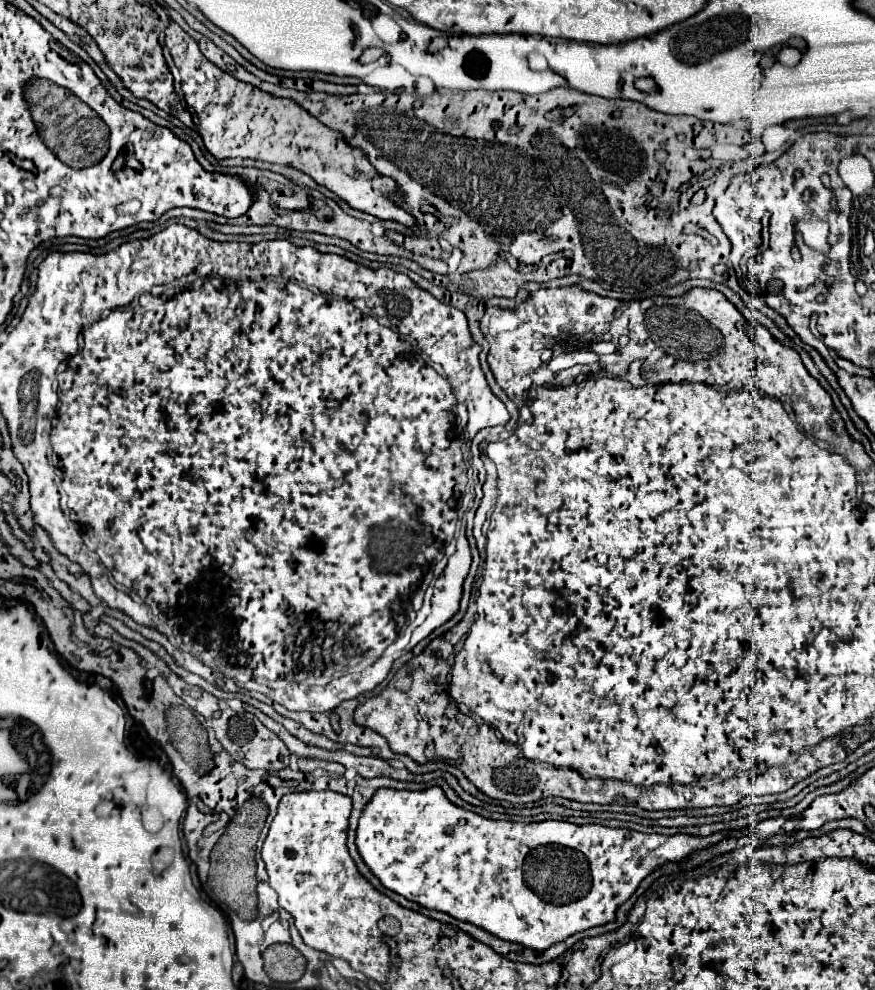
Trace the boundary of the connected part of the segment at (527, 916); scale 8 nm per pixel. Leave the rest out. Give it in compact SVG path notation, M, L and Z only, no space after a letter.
M438 785L424 791L378 789L364 807L356 831L356 845L364 863L386 889L534 951L546 951L550 945L578 931L612 921L618 905L636 891L654 867L666 861L680 861L692 851L718 841L722 841L722 833L708 837L646 835L630 829L574 825L566 821L492 821L454 805Z

